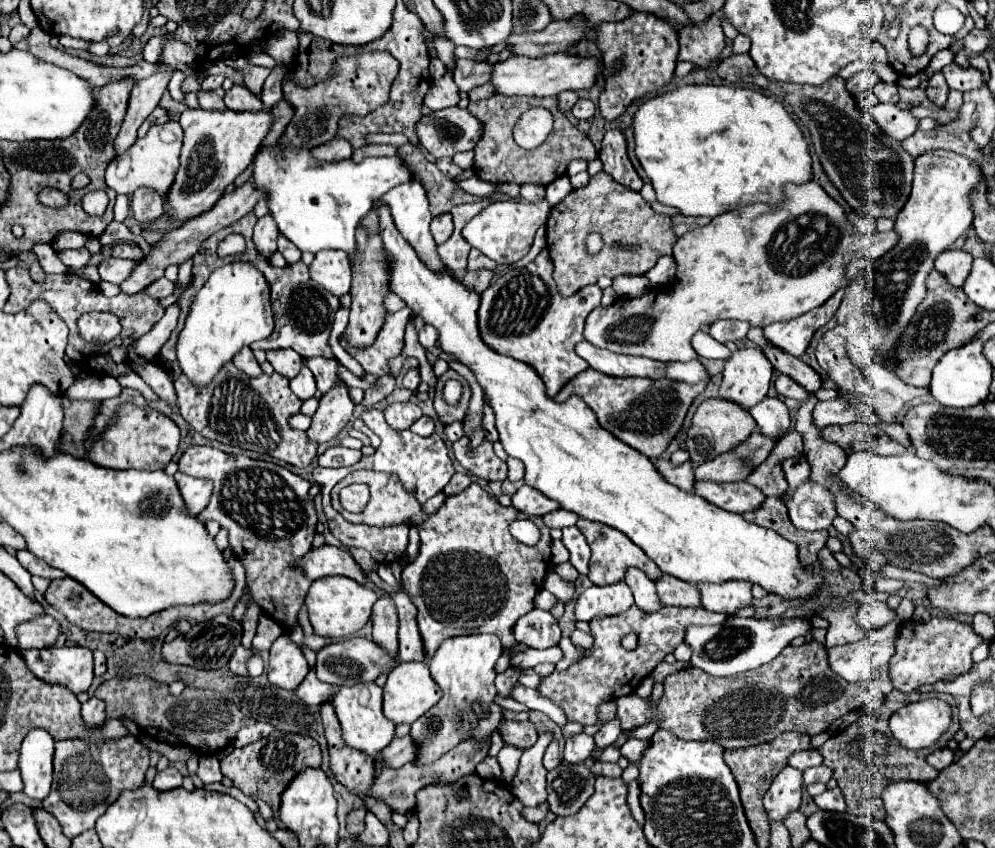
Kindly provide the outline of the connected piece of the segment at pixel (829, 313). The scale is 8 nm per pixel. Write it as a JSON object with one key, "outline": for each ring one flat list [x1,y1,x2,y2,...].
{"outline":[[840,290,836,296,832,296,828,300,828,304,822,304,820,308,814,308,812,312,808,312,796,320,786,320,786,322,764,328,766,342,794,358,800,358,806,352,814,332,836,314,842,294,844,294,844,290]]}

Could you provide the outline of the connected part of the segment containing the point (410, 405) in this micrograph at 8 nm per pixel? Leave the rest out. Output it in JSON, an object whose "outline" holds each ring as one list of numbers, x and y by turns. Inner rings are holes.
{"outline":[[402,402,402,404,390,404,388,408,384,408,384,416,392,428,406,430,422,416,422,410,414,402]]}

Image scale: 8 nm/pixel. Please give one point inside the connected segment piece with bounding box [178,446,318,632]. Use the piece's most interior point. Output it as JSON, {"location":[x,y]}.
{"location":[269,512]}

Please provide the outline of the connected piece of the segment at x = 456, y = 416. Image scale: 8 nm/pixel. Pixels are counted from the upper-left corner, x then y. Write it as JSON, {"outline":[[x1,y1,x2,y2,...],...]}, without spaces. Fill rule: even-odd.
{"outline":[[448,370,442,378,438,378,436,396,434,396,434,408,436,408,438,418,442,420,442,424,450,424,450,422,454,422,454,420,464,420,464,416,466,416,466,408,468,408,468,402,470,402,470,396,472,396,472,394,470,394,470,386,468,386,468,382,466,382,460,374,456,374,454,370],[446,380,458,380,458,382,462,384,462,398,460,398,460,402,458,402,456,406,446,404,444,398,442,398,442,390,444,390]]}

